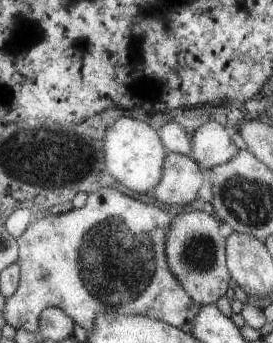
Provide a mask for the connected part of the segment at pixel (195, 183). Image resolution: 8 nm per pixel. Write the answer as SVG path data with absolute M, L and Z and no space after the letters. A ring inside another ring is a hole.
M168 152L163 159L162 177L148 195L167 205L187 205L197 198L202 173L192 157Z

